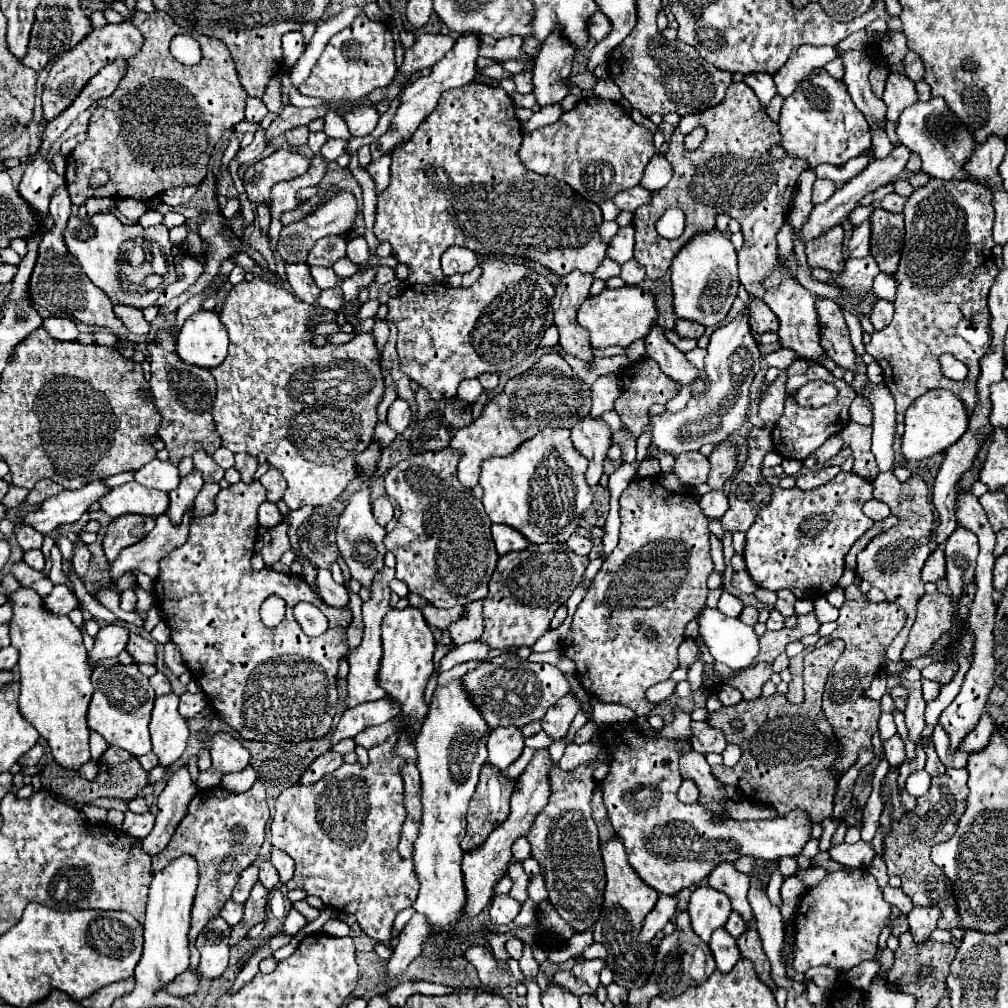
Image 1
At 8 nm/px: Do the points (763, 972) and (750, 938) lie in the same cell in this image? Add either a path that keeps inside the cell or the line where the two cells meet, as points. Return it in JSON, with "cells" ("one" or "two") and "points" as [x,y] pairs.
{"cells":"one","points":[[758,955]]}

